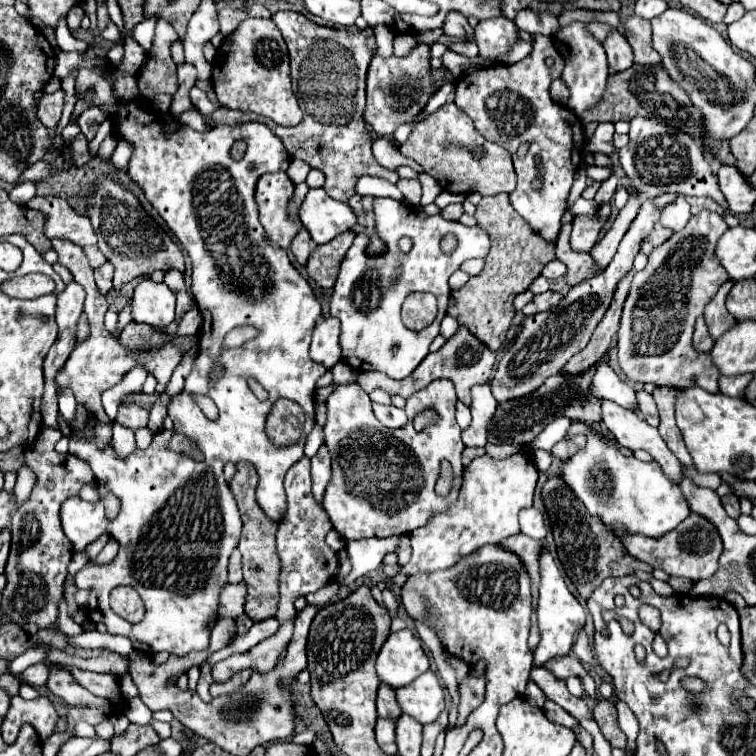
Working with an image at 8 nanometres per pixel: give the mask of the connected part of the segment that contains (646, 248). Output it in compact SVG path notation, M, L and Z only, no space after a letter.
M656 224L656 226L654 226L654 230L652 230L652 234L642 242L642 252L648 256L656 246L664 244L670 236L672 236L672 232L670 232L670 230L666 230L662 224Z

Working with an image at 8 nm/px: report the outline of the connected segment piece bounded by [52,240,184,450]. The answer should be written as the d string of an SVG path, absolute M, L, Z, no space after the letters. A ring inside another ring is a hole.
M52 240L52 244L54 244L54 250L60 256L60 264L66 266L72 272L74 282L78 282L86 290L84 312L88 314L88 322L90 322L90 336L82 344L78 344L74 348L74 352L70 354L70 358L64 364L64 368L56 376L56 382L60 386L70 388L74 392L74 396L76 396L74 420L70 420L66 424L68 424L74 438L92 440L92 442L96 442L96 446L100 450L104 450L112 440L112 420L106 416L104 408L100 408L100 392L114 386L128 370L132 370L136 366L146 368L148 374L152 374L158 380L160 388L162 388L162 386L168 384L170 374L178 366L184 352L178 346L172 346L172 344L166 344L166 346L162 346L158 350L148 350L148 352L136 352L136 350L122 348L118 344L116 336L110 336L108 330L104 328L104 314L108 310L108 304L106 304L106 298L98 292L98 288L94 284L92 266L90 266L88 258L84 256L84 252L76 244L66 242L66 240Z

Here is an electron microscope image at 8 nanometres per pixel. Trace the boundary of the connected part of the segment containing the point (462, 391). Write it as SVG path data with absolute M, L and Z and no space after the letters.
M458 326L458 332L446 340L446 344L438 350L438 352L432 352L428 354L422 364L410 374L410 378L404 378L404 380L392 380L392 378L386 378L386 374L380 374L380 372L360 372L358 374L358 384L362 386L362 390L366 390L368 394L374 390L374 388L382 388L386 390L388 394L400 394L402 398L410 398L414 392L426 388L432 380L436 378L448 378L454 382L456 386L456 394L458 398L470 406L470 388L476 386L476 384L486 384L488 378L490 378L490 372L492 372L492 366L496 362L496 354L492 350L488 350L474 334L470 334L470 330L466 330L466 326Z

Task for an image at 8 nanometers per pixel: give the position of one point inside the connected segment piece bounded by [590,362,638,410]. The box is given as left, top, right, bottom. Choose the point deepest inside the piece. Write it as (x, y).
(607, 384)

